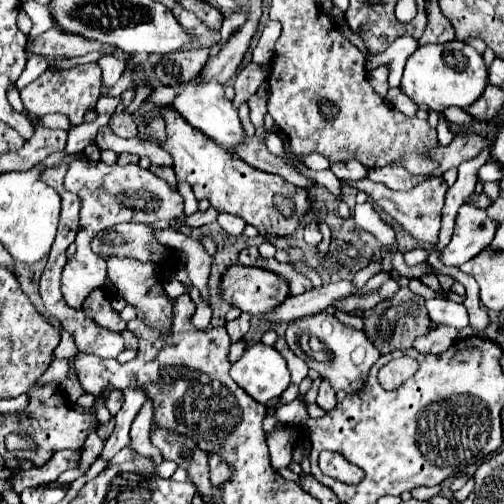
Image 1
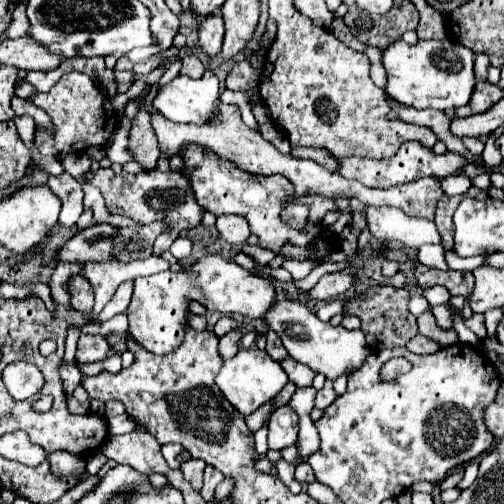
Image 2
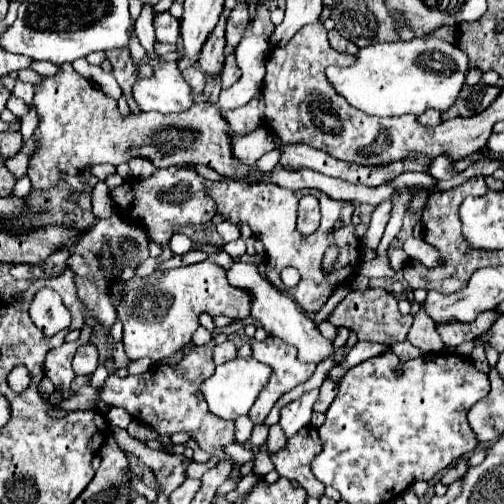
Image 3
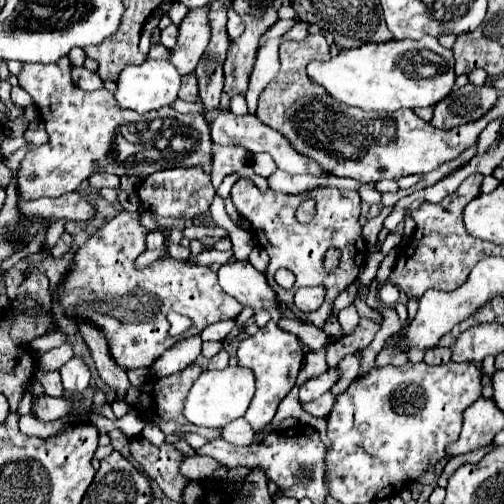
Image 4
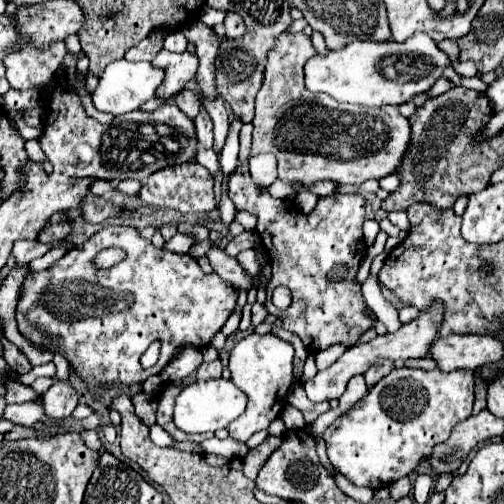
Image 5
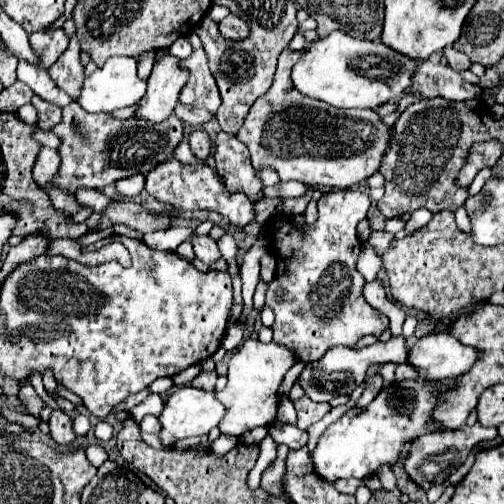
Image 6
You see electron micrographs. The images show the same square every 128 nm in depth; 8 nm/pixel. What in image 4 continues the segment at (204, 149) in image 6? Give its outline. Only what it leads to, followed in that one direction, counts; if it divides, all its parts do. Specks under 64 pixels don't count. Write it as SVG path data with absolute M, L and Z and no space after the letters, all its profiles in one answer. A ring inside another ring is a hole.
M220 6L218 10L210 10L208 22L210 22L210 42L194 74L198 78L200 102L204 104L204 118L210 122L216 116L214 112L218 110L218 104L220 104L220 94L224 84L222 66L230 46L230 40L226 34L226 8Z

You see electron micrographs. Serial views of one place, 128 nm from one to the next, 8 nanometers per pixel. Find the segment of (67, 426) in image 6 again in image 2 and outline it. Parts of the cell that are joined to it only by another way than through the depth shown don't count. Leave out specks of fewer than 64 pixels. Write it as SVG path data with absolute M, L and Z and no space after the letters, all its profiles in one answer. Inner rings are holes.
M82 334L78 340L78 352L76 362L78 364L90 364L90 362L102 362L108 354L110 346L104 336L88 336Z

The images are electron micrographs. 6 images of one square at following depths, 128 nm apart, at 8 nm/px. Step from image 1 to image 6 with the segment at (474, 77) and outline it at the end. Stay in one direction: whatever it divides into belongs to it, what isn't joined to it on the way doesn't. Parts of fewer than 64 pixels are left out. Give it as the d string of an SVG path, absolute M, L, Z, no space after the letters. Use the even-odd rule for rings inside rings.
M332 32L304 48L292 68L292 84L304 96L324 100L336 108L378 108L402 96L418 64L418 60L408 60L382 42L356 40L346 32Z

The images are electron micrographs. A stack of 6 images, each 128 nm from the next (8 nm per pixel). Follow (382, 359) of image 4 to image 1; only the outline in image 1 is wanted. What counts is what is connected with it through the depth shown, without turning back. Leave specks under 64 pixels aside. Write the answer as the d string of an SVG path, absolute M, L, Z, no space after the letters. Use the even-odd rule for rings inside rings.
M440 326L440 328L426 332L424 336L418 336L414 348L418 352L426 352L426 354L440 354L440 352L448 350L454 340L456 340L456 328Z

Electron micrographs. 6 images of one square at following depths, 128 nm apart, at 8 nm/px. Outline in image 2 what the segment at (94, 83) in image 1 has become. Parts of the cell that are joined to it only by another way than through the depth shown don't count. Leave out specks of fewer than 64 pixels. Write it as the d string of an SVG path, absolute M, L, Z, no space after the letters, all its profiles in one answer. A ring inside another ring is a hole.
M82 72L64 74L50 92L36 94L32 102L38 108L42 108L52 120L52 130L36 126L36 148L40 150L40 154L54 156L60 162L66 158L66 154L82 152L94 146L104 146L104 132L106 136L110 136L116 126L110 98L106 98L104 92L100 94L100 88L94 84L94 80Z

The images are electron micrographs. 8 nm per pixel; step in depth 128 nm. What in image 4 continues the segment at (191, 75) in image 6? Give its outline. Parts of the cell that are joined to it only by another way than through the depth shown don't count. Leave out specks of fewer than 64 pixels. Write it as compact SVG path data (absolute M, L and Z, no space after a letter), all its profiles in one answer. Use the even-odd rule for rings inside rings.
M220 110L216 120L210 124L210 136L212 136L212 142L218 144L218 146L242 146L250 152L268 152L274 162L278 164L278 170L284 170L288 174L310 174L310 176L330 176L326 172L322 172L320 164L316 164L316 160L308 158L308 156L302 156L298 154L290 144L288 140L284 140L284 136L280 136L278 132L274 132L272 128L264 126L256 116L236 116L232 112L226 112L226 110Z

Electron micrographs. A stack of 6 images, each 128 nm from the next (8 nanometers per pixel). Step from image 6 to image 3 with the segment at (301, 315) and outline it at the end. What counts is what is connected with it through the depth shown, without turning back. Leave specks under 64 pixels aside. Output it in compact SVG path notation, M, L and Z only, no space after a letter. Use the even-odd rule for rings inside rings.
M208 182L208 194L216 200L218 210L226 216L226 220L238 224L238 222L246 222L250 224L254 236L264 244L266 248L266 278L282 292L288 292L296 304L300 304L300 308L306 314L314 314L318 312L328 296L332 294L332 290L340 284L346 282L350 278L354 278L358 274L360 268L360 248L362 248L362 240L356 238L354 234L354 224L350 222L352 214L354 214L354 204L350 200L332 200L328 198L324 192L320 190L300 190L300 192L292 192L292 190L284 190L276 184L252 184L252 182ZM304 194L314 194L320 200L320 208L322 208L322 222L320 228L312 234L312 236L302 236L296 230L296 208L298 208L298 200ZM336 222L342 222L342 234L334 234L330 232L330 228ZM336 244L340 248L340 256L336 262L334 272L326 278L322 274L322 252ZM292 266L298 268L302 274L302 280L298 286L294 288L286 288L280 280L280 272L282 268Z

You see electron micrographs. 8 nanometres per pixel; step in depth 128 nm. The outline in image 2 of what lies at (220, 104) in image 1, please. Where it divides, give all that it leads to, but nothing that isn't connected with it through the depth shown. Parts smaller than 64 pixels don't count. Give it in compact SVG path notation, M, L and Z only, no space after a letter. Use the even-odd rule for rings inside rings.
M206 70L200 80L176 76L158 88L152 106L172 122L204 124L218 108L218 78L212 70Z

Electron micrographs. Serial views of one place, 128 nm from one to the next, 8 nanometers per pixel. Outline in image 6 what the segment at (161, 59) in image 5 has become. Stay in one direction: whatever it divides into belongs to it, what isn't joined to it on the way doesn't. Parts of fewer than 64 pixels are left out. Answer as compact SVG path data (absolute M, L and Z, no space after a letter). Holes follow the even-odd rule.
M164 54L160 62L154 64L152 74L148 78L148 90L144 98L136 104L138 110L134 118L148 120L152 124L164 122L178 104L180 88L188 80L188 72L178 68L178 60L170 54Z

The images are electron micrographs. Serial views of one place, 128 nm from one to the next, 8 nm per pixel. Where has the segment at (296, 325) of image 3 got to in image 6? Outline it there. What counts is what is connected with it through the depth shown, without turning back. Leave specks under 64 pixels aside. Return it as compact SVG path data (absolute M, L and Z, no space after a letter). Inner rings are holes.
M192 236L190 242L192 242L192 246L194 246L196 258L200 258L202 262L212 264L212 262L216 262L216 260L220 258L218 246L216 246L216 242L214 242L210 236Z

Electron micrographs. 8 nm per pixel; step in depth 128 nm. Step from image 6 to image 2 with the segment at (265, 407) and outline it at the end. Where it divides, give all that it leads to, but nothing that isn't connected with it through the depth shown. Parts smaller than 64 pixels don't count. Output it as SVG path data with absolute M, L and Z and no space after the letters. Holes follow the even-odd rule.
M290 356L282 358L282 360L280 360L280 366L282 366L284 372L288 374L288 380L294 382L298 388L300 388L300 386L312 386L312 380L314 380L314 376L316 376L316 372L312 372L312 368L304 366L304 364L296 362L296 360L292 360Z

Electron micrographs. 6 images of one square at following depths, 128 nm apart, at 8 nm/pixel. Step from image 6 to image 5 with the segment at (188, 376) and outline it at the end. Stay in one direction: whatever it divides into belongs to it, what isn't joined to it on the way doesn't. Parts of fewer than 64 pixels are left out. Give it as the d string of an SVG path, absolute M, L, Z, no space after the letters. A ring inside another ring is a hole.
M186 346L186 348L162 370L160 376L162 376L162 380L164 380L166 384L172 384L172 382L178 382L178 380L190 376L200 364L202 364L202 354L200 354L200 350Z

